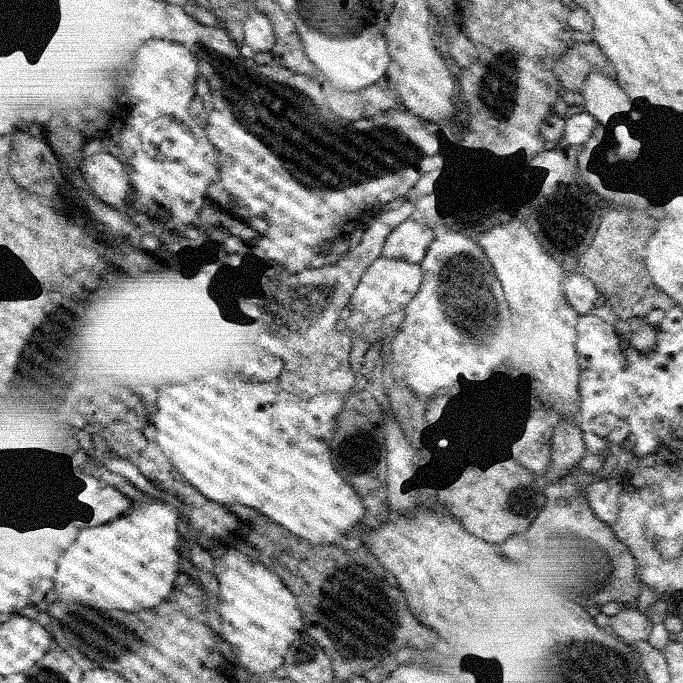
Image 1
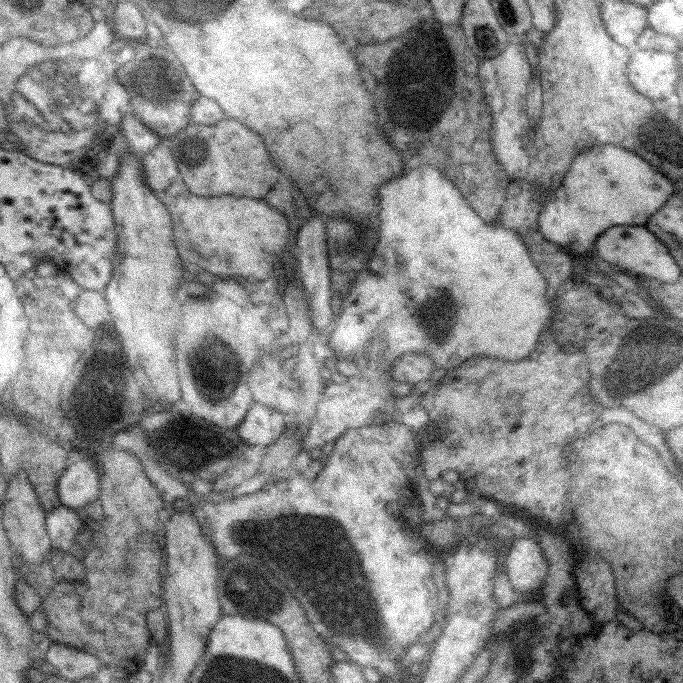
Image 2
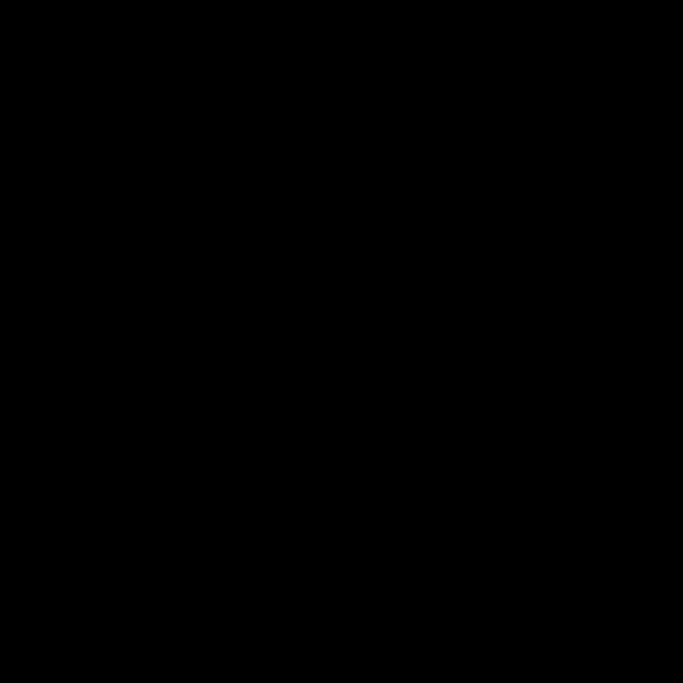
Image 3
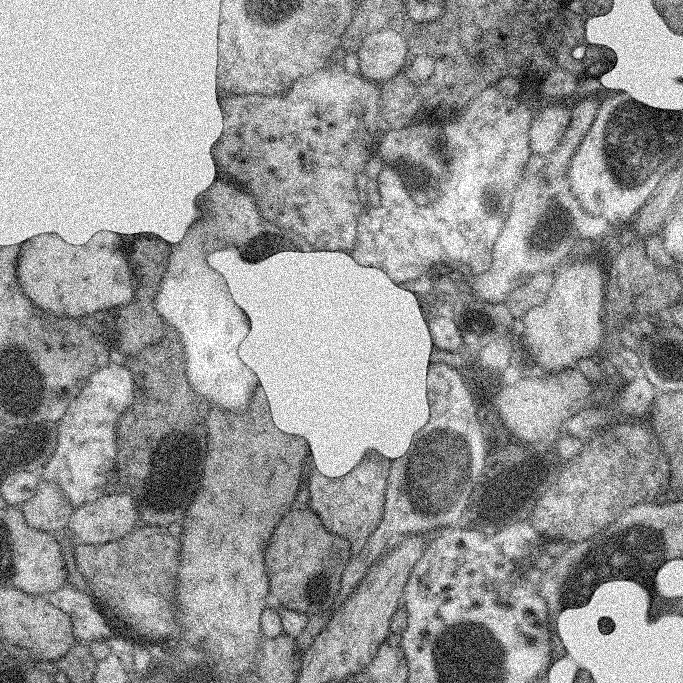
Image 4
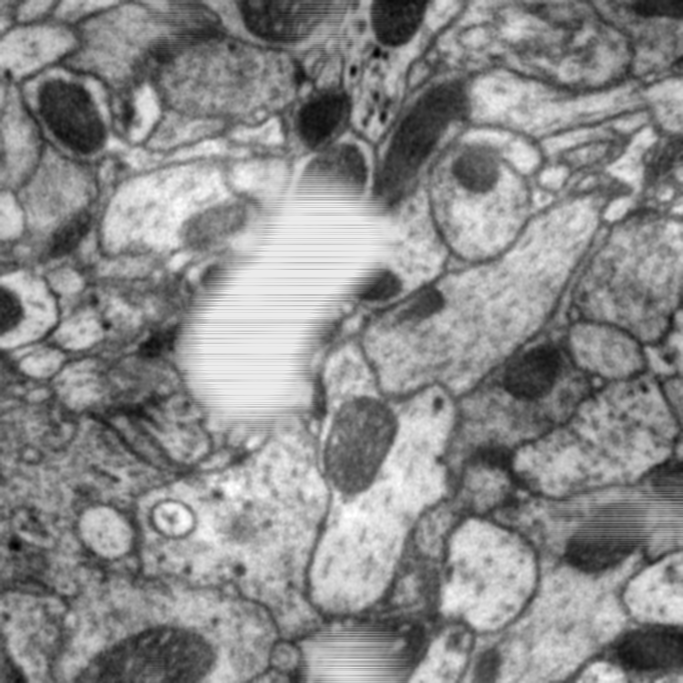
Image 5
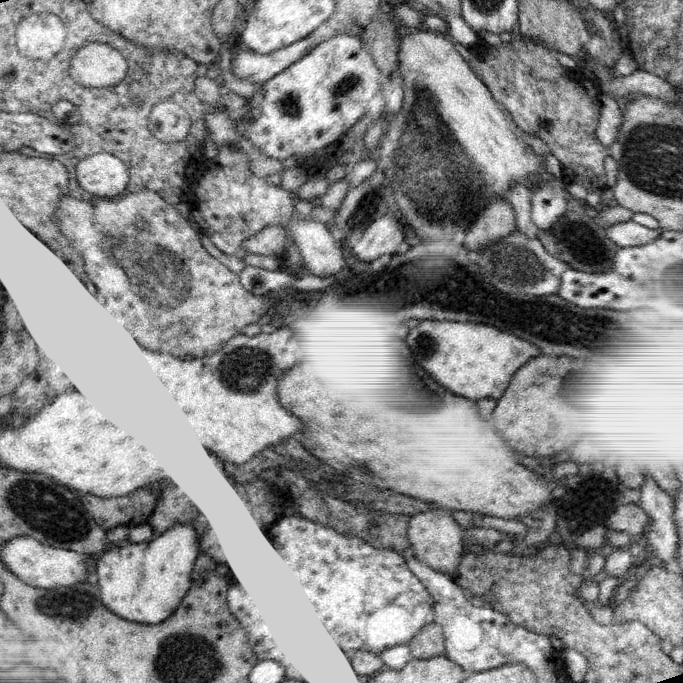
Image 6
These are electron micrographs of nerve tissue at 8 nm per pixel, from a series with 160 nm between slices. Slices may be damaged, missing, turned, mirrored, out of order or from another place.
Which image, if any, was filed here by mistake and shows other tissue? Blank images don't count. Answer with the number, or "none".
none

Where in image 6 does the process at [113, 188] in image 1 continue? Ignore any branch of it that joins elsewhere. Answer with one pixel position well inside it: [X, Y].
[101, 176]

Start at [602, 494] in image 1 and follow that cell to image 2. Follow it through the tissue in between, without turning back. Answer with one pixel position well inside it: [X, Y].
[143, 140]

